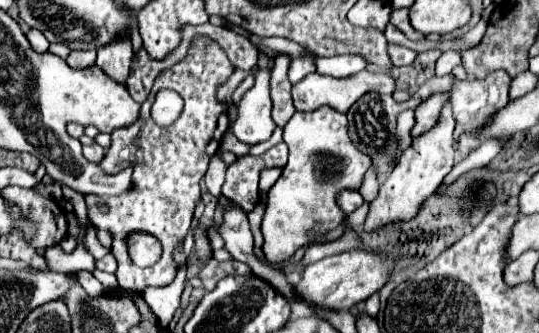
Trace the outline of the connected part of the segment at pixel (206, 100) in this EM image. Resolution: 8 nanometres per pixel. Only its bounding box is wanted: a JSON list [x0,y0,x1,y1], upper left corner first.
[87,35,233,293]

